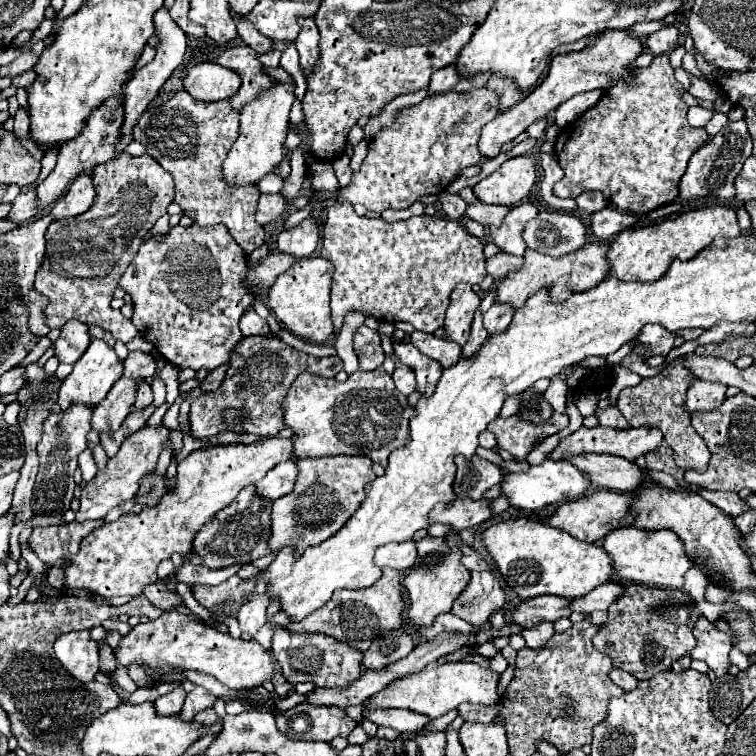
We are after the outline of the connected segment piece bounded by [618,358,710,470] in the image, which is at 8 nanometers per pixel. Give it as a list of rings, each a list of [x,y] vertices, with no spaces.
[[[676,358],[654,378],[644,378],[638,386],[624,388],[618,396],[618,408],[632,428],[638,428],[638,426],[660,428],[664,434],[664,440],[674,450],[676,464],[680,464],[684,470],[688,470],[688,468],[702,470],[704,466],[708,466],[710,450],[708,450],[706,442],[692,428],[690,412],[684,408],[686,390],[688,390],[692,380],[694,380],[694,376],[684,368],[682,358]]]

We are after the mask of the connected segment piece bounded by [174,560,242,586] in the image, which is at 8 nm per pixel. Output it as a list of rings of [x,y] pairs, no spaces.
[[[184,560],[184,564],[180,566],[180,570],[174,574],[176,580],[184,582],[184,584],[206,584],[206,586],[218,586],[222,582],[226,582],[230,576],[238,574],[242,566],[234,564],[234,566],[226,566],[226,568],[218,568],[212,570],[208,566],[194,566],[188,560]]]

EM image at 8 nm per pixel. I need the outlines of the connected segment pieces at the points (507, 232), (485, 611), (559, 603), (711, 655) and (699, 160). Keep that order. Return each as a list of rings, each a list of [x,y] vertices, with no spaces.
[[[532,202],[516,204],[510,208],[510,212],[506,214],[500,226],[488,228],[488,234],[502,252],[522,256],[526,246],[524,246],[524,240],[520,238],[520,232],[524,230],[526,222],[532,220],[536,214],[538,214],[538,208]]]
[[[464,550],[464,566],[470,570],[472,578],[464,588],[464,594],[460,594],[452,604],[452,614],[466,620],[474,628],[480,628],[488,622],[492,612],[504,606],[506,594],[496,576],[490,574],[492,568],[478,552]]]
[[[544,594],[544,596],[536,596],[530,600],[522,600],[512,612],[510,618],[526,628],[538,626],[542,622],[556,622],[558,618],[568,618],[570,610],[568,610],[568,602],[566,598],[556,598],[552,594]]]
[[[700,616],[696,620],[692,632],[696,638],[696,646],[692,648],[690,656],[696,660],[704,660],[716,676],[724,676],[728,672],[728,666],[730,666],[730,658],[728,658],[728,652],[732,648],[730,636],[720,632],[704,616]]]
[[[728,122],[722,132],[710,138],[692,158],[686,168],[686,174],[680,180],[680,196],[682,198],[702,198],[702,196],[718,196],[718,198],[734,198],[734,178],[742,170],[744,160],[752,154],[752,138],[748,134],[746,122]]]

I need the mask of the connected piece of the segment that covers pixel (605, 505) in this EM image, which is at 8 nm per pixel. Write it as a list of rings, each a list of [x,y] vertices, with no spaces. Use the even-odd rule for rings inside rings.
[[[598,490],[598,492],[592,492],[592,494],[582,496],[578,500],[564,502],[548,518],[548,524],[554,528],[560,528],[560,530],[568,530],[572,536],[576,536],[584,542],[598,542],[610,530],[616,528],[616,522],[622,522],[622,526],[626,526],[626,520],[630,516],[628,508],[630,508],[630,496],[628,494],[620,494],[620,492],[612,492],[612,490]]]

